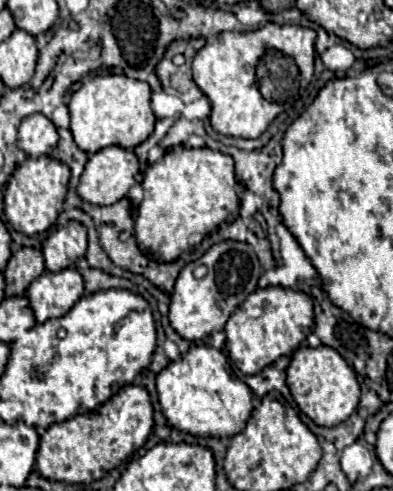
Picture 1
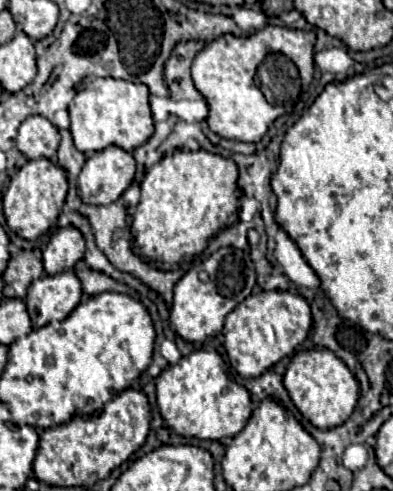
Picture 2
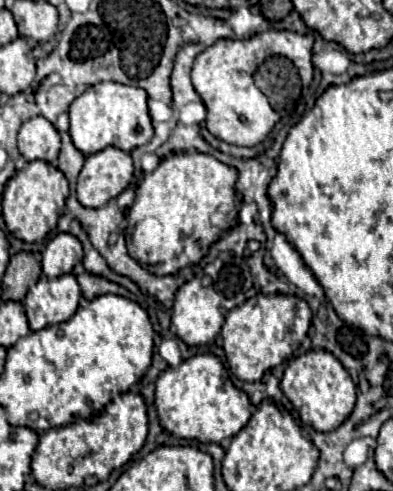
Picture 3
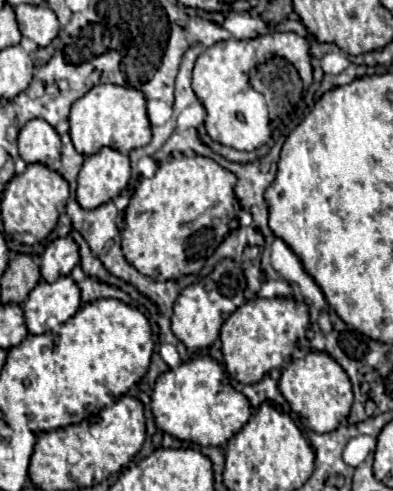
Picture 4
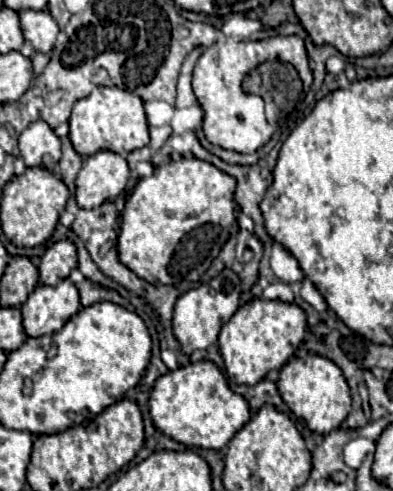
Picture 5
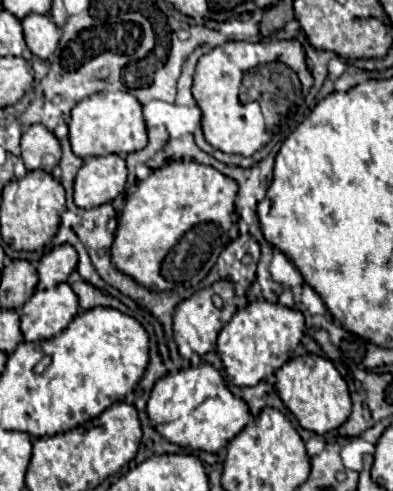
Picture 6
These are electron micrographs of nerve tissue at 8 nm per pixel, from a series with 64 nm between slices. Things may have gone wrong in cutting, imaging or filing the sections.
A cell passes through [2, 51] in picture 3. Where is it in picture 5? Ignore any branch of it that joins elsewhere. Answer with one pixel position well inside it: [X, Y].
[9, 76]

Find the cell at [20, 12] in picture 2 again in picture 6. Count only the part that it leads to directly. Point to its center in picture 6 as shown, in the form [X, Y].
[41, 33]

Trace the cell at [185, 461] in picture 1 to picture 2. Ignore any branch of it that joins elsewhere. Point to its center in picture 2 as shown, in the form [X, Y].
[172, 488]

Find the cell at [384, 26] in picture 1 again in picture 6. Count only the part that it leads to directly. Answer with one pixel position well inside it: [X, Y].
[360, 29]

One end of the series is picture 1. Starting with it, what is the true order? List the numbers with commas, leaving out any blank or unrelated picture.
1, 2, 3, 4, 5, 6

